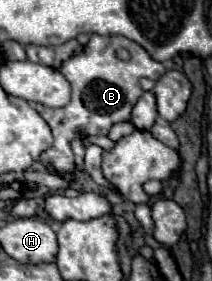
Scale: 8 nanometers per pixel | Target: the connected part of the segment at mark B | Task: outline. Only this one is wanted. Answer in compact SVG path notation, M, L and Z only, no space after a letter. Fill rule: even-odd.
M92 34L90 42L84 46L80 54L66 60L60 68L60 72L66 76L66 80L72 86L72 100L64 108L46 108L36 106L38 114L50 124L54 134L54 144L40 154L40 160L48 166L52 166L58 174L72 174L76 170L74 154L70 148L70 140L74 132L82 126L84 132L92 134L108 134L110 128L118 122L128 122L132 114L132 106L142 96L142 88L138 84L140 78L160 78L166 68L160 62L154 62L150 54L136 42L124 38L124 36L100 36ZM126 48L130 52L130 60L124 62L116 58L116 50Z

